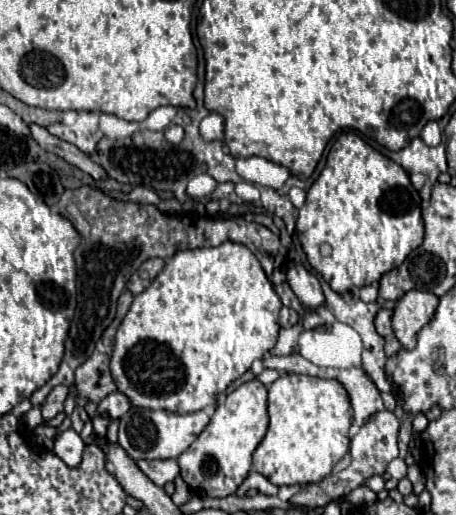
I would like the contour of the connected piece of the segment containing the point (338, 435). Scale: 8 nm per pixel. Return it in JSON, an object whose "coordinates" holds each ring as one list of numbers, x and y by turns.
{"coordinates":[[281,374,269,386,269,430,253,452,253,468,275,486,317,484,349,450,351,404,335,380]]}

